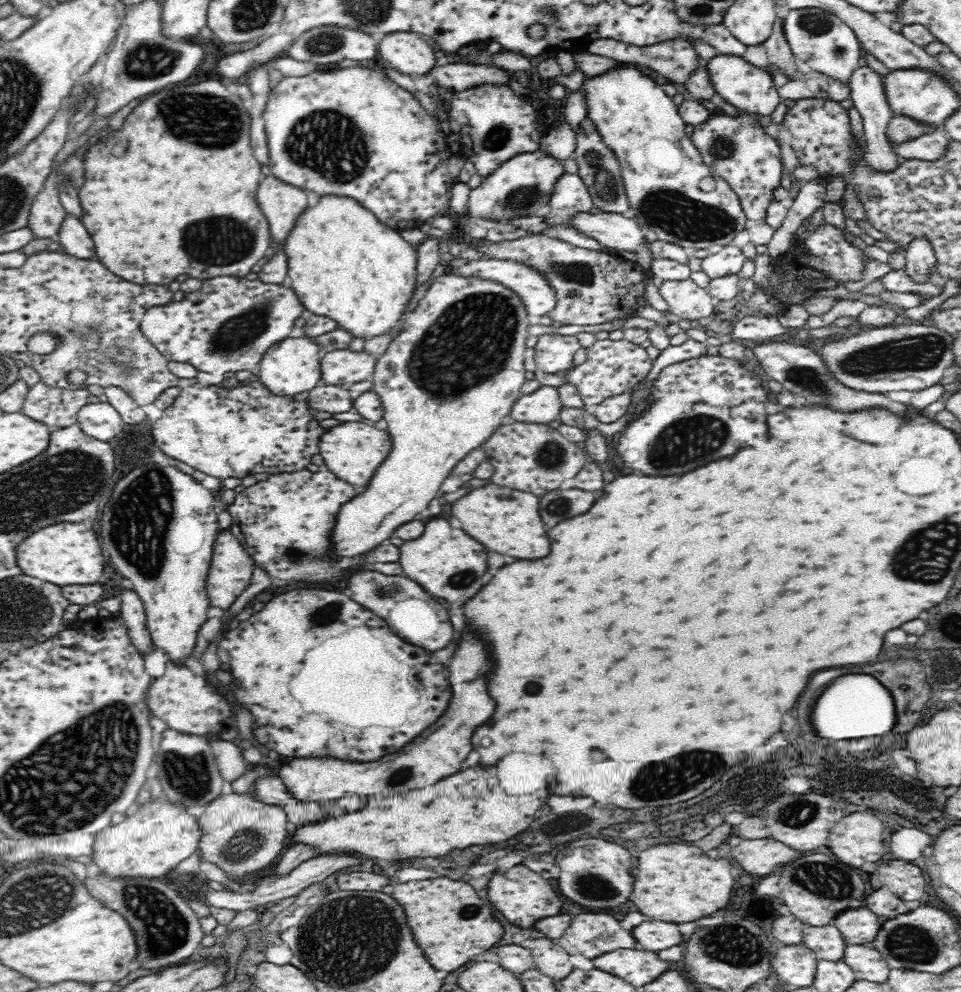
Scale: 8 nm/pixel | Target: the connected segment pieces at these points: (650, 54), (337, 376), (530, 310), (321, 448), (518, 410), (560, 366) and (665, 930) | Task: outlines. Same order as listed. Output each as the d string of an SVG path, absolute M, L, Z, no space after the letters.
M599 38L593 40L587 48L592 54L617 60L620 63L630 63L636 66L646 66L658 72L660 76L668 78L670 83L683 90L685 82L698 70L700 70L700 57L696 53L694 44L684 39L670 39L664 42L656 42L648 46L636 46L613 38Z
M333 350L322 354L322 384L347 387L355 382L371 380L377 358L366 351Z
M458 256L454 257L446 265L446 274L462 276L463 278L476 278L477 280L490 280L509 288L511 292L520 296L524 307L526 307L526 313L530 316L544 316L557 304L554 290L548 285L545 277L541 276L537 270L529 268L524 264L519 264L516 261L482 258L468 261Z
M364 420L340 422L324 430L318 440L318 452L323 457L324 468L354 486L367 486L390 449L391 440L387 431L376 429Z
M541 385L534 392L521 396L508 420L548 424L552 420L559 420L562 407L557 387Z
M542 334L535 345L534 360L538 370L556 375L572 368L574 352L581 347L577 336Z
M650 920L650 922L642 922L640 926L634 928L634 938L636 942L646 948L646 950L652 952L658 952L659 950L666 950L670 946L676 946L682 942L682 934L678 930L676 924L668 924L668 922L656 922L656 920Z

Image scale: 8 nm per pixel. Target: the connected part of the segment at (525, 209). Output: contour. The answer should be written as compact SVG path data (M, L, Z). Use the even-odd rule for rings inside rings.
M540 150L513 156L488 176L484 176L478 187L472 188L465 217L472 216L502 222L521 216L542 214L552 196L552 188L556 180L564 172L562 162L550 155L544 155Z

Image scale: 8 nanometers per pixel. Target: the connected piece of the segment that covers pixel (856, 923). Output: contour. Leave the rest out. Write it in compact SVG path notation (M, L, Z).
M852 908L852 912L840 912L832 920L844 937L846 944L870 944L880 930L881 920L866 908Z

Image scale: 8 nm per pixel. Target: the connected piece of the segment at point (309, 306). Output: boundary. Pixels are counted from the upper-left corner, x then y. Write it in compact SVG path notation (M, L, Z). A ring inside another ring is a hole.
M320 197L317 206L308 207L300 215L286 239L285 251L291 290L298 296L307 314L328 317L338 323L340 330L364 341L386 335L390 328L394 328L418 287L416 246L404 240L397 230L382 224L374 213L352 198Z

